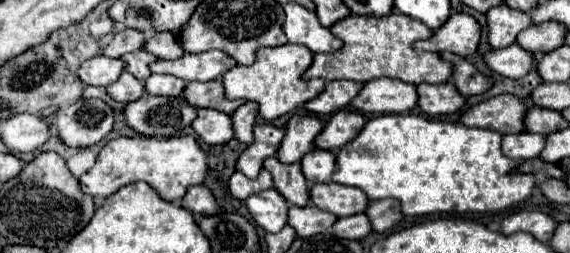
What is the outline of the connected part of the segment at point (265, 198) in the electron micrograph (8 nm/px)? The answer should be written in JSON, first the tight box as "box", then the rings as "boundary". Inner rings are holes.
{"box":[245,188,287,232],"boundary":[[[277,188],[263,190],[259,194],[253,194],[245,200],[253,220],[265,230],[265,232],[277,232],[283,230],[287,224],[287,200],[277,192]]]}

